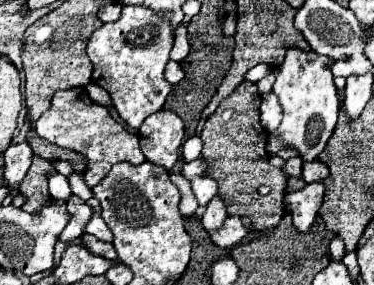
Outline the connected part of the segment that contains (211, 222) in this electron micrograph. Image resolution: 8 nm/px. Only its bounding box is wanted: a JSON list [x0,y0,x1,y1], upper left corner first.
[202,195,228,233]

